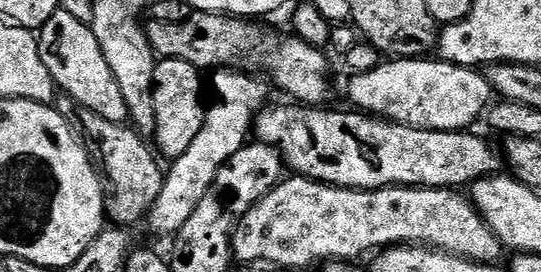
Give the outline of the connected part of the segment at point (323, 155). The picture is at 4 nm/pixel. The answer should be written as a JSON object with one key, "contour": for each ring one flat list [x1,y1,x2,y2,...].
{"contour":[[286,103,290,105,267,104,257,110,252,122,252,133,261,144,273,145,282,155,283,162,294,168,295,174,308,177,312,181,323,181,326,185,339,185,345,189,385,189,391,185,412,185,423,189,449,189,451,187,466,187,478,181,481,177,492,177,499,172,500,153,493,149,482,137,477,137,474,131,459,131,457,133,445,133,435,129,414,129,410,125,396,125,383,121,373,115,367,115,361,111,349,111,350,113,329,113,326,107,303,107,298,103]]}

